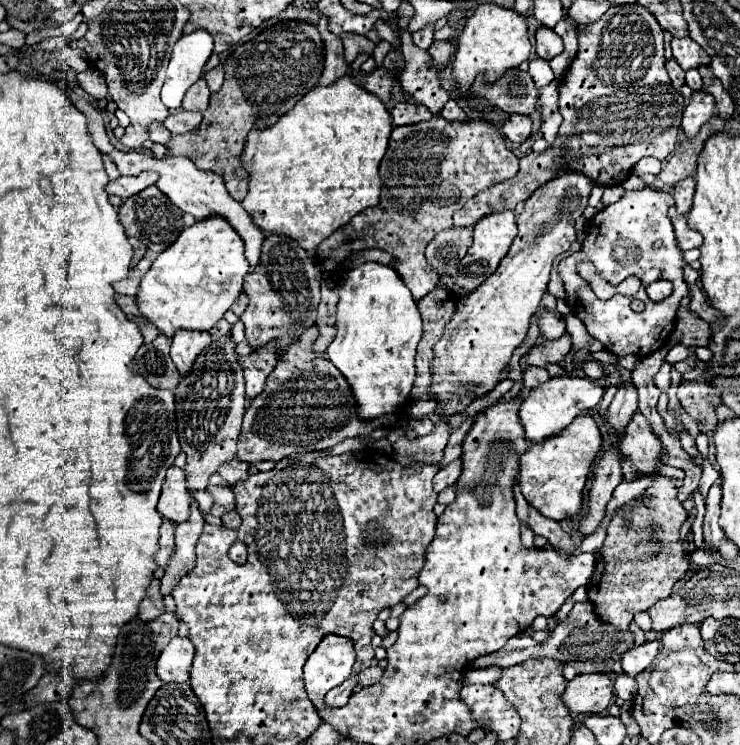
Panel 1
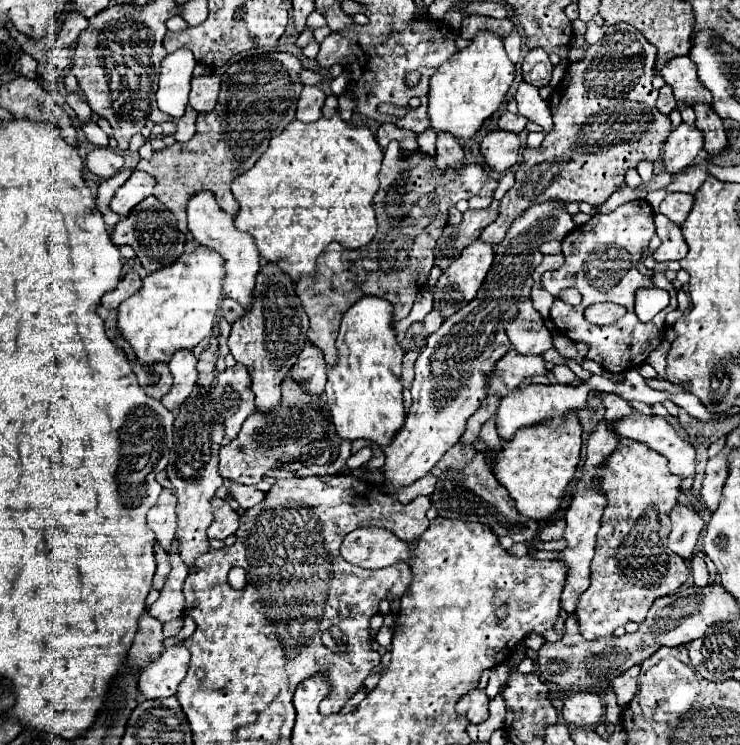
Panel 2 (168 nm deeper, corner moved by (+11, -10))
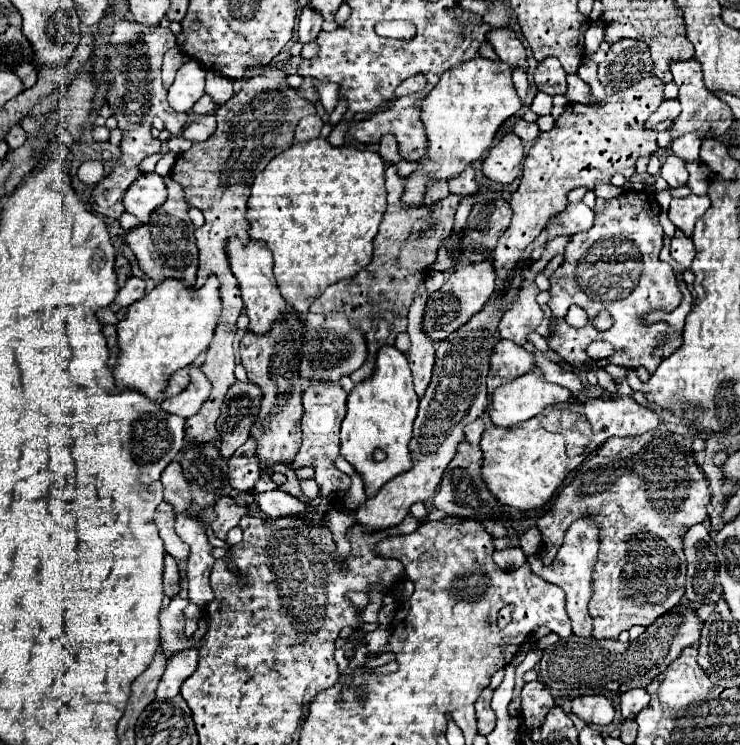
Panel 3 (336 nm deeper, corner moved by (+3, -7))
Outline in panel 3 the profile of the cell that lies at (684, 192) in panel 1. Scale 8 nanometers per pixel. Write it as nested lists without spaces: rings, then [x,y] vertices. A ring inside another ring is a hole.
[[[689,195],[685,199],[671,199],[669,207],[669,219],[675,223],[679,231],[683,231],[687,237],[693,235],[693,227],[701,215],[709,209],[711,201],[707,195]]]

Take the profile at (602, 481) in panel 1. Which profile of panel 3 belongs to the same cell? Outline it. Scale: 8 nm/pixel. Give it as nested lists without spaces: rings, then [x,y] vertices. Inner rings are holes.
[[[577,519],[569,527],[569,531],[565,533],[565,543],[561,545],[553,565],[545,567],[539,561],[539,557],[535,557],[535,555],[527,557],[527,561],[529,561],[535,575],[543,577],[549,583],[559,585],[565,591],[567,615],[569,615],[569,619],[573,623],[573,633],[577,637],[591,637],[591,631],[593,631],[593,619],[591,619],[591,615],[587,611],[587,605],[589,605],[589,597],[591,597],[591,591],[593,591],[591,571],[593,571],[593,563],[595,563],[595,557],[597,557],[597,551],[599,551],[597,535],[599,535],[599,527],[591,519]]]

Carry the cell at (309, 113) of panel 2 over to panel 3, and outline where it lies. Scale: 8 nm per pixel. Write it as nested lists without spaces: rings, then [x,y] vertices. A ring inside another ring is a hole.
[[[311,115],[311,117],[303,117],[295,129],[295,143],[305,143],[309,139],[319,137],[319,131],[323,127],[323,121],[319,115]]]

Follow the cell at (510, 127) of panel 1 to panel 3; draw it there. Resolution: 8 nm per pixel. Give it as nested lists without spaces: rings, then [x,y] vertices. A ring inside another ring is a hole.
[[[507,133],[483,161],[483,175],[491,181],[507,185],[519,175],[523,157],[525,157],[523,141],[517,139],[515,133]]]

